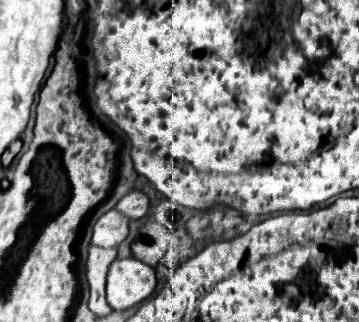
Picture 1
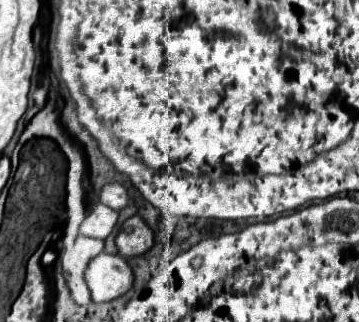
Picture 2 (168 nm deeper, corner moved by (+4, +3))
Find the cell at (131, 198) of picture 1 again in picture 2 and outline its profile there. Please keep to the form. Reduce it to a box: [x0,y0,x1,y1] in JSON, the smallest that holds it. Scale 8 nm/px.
[100,183,128,211]

